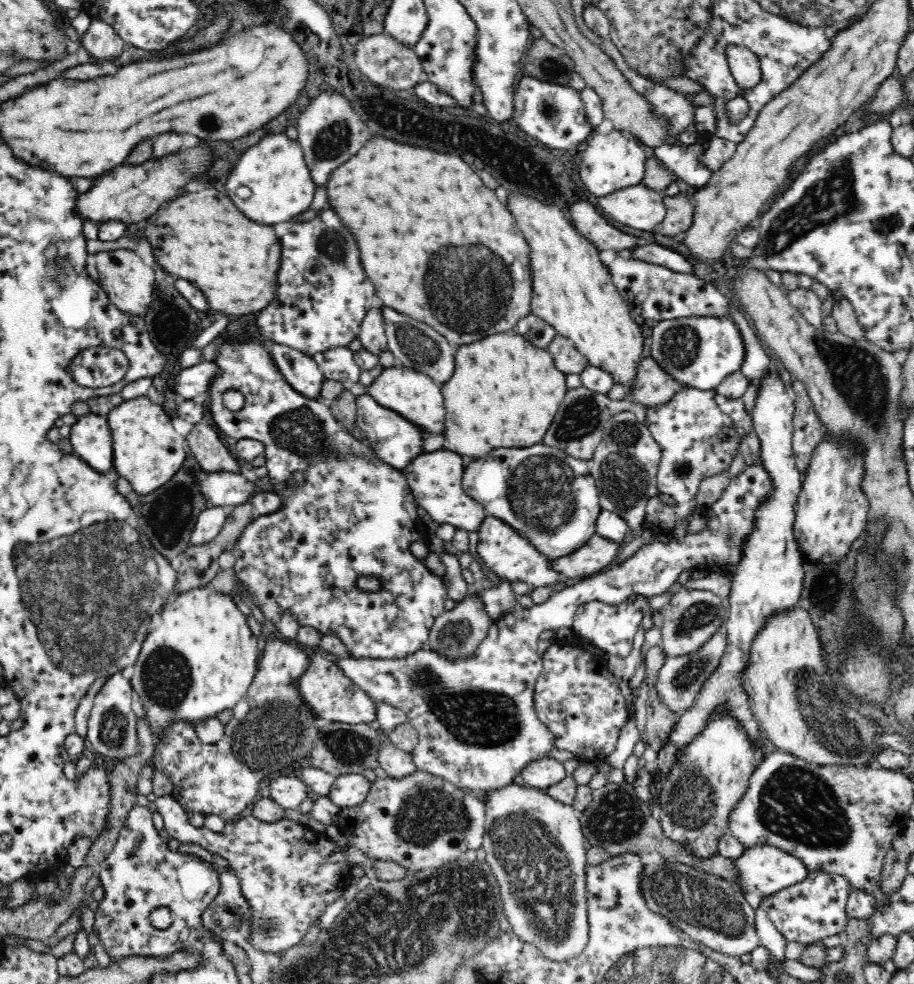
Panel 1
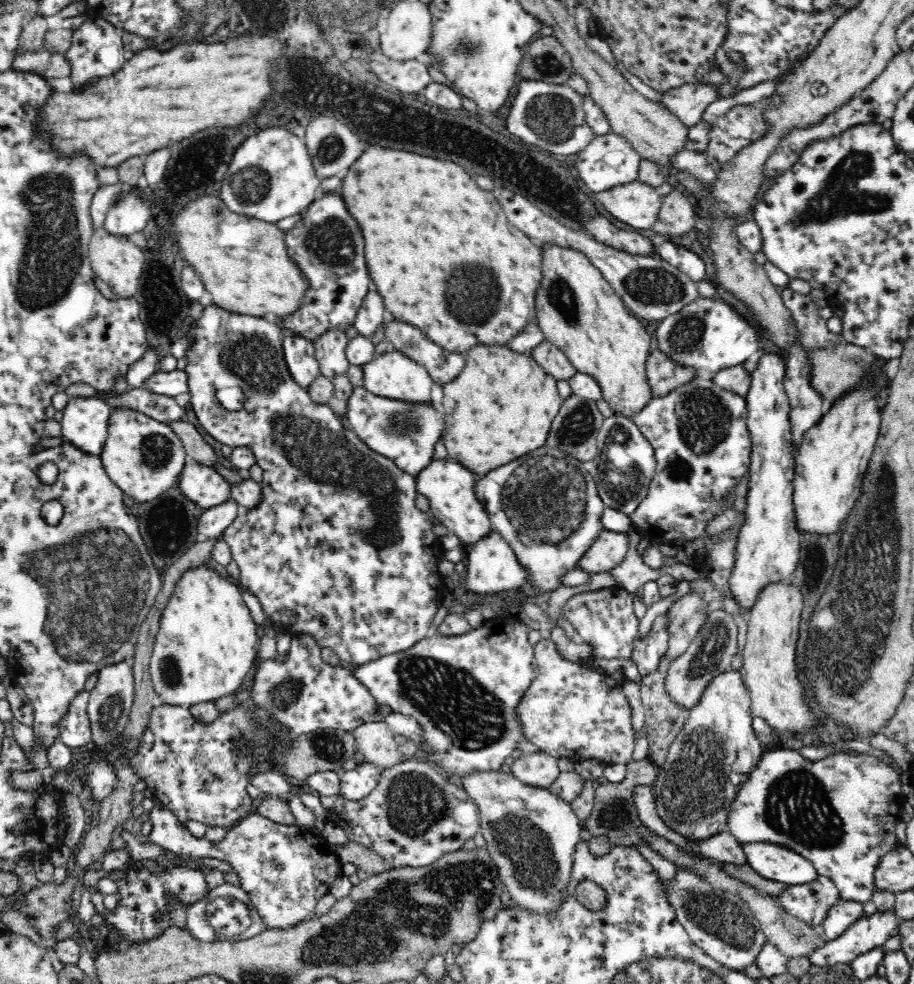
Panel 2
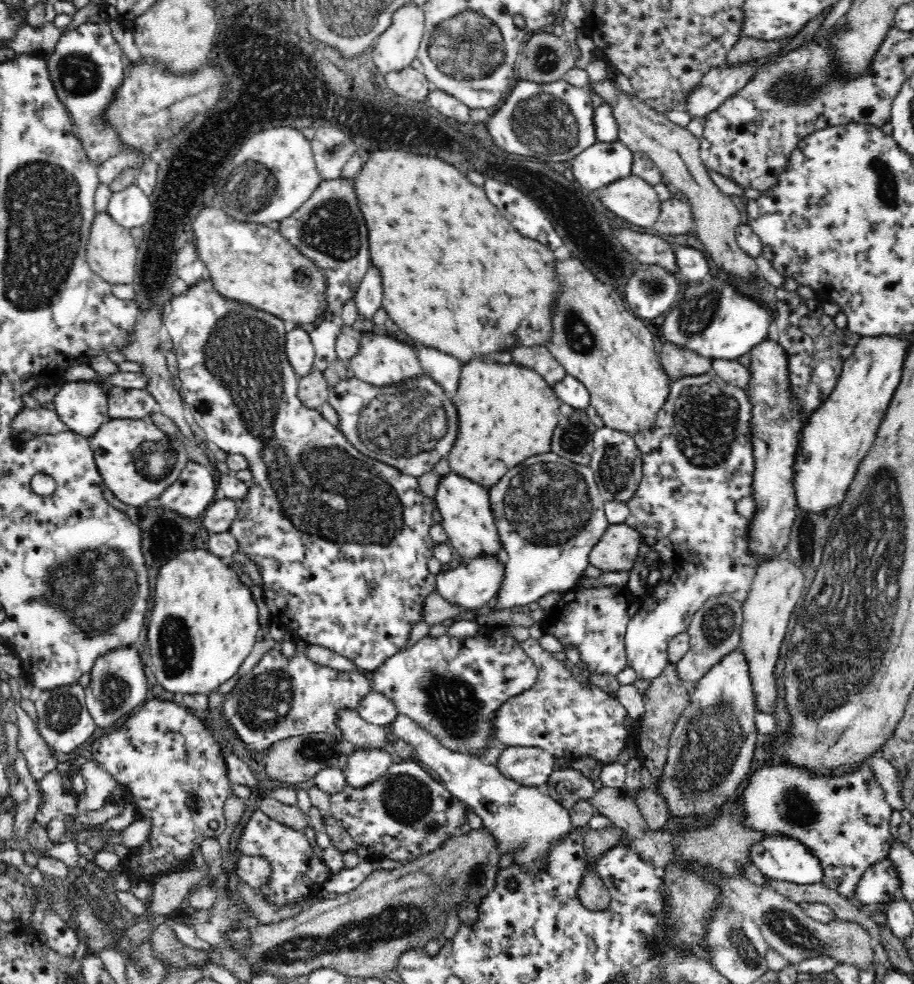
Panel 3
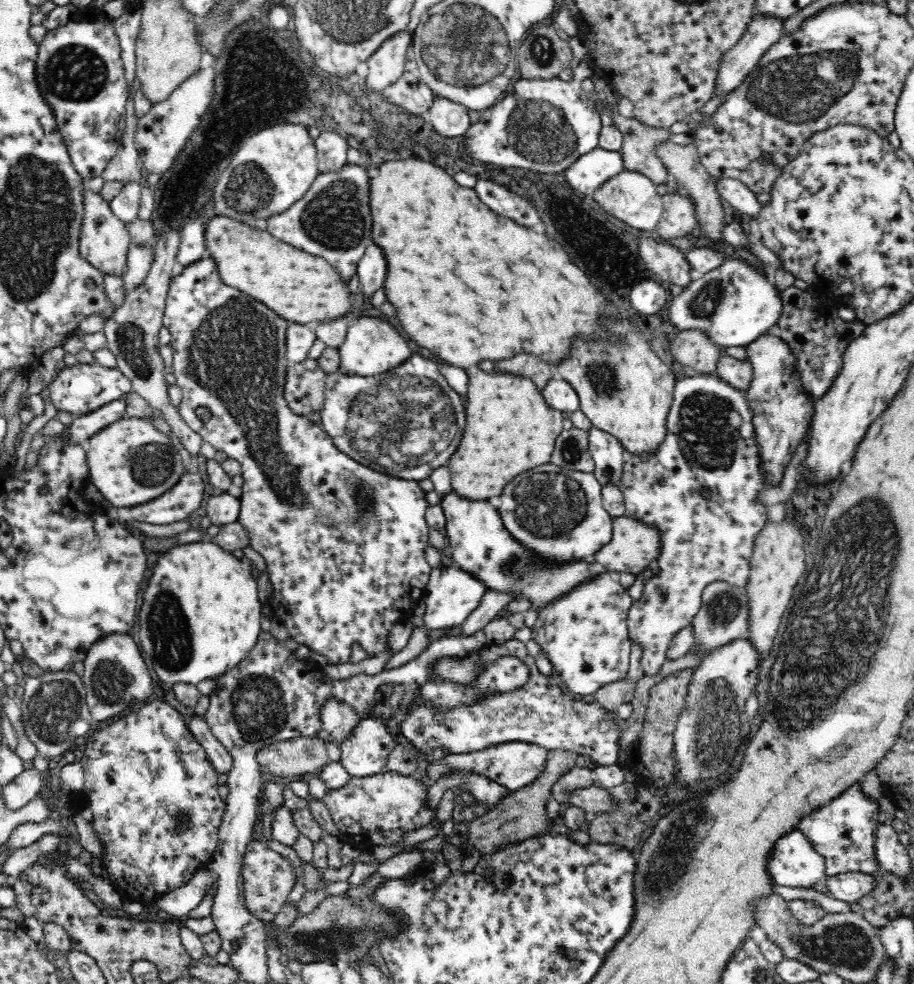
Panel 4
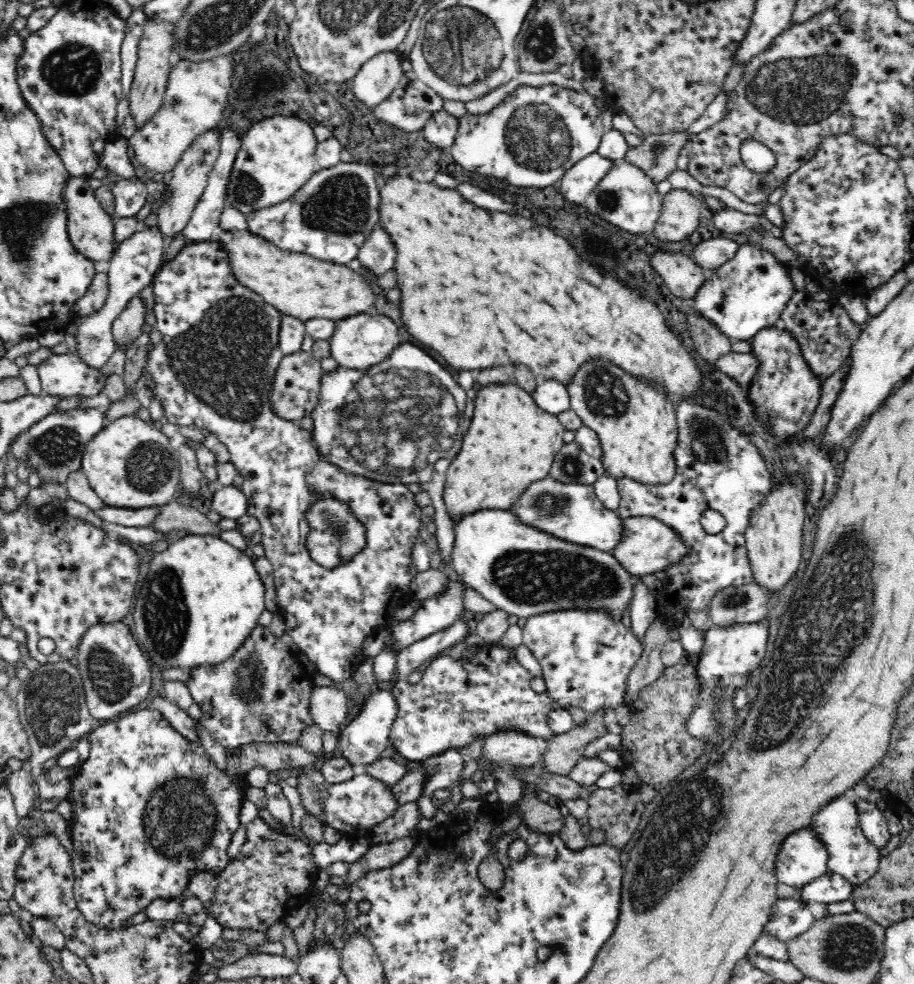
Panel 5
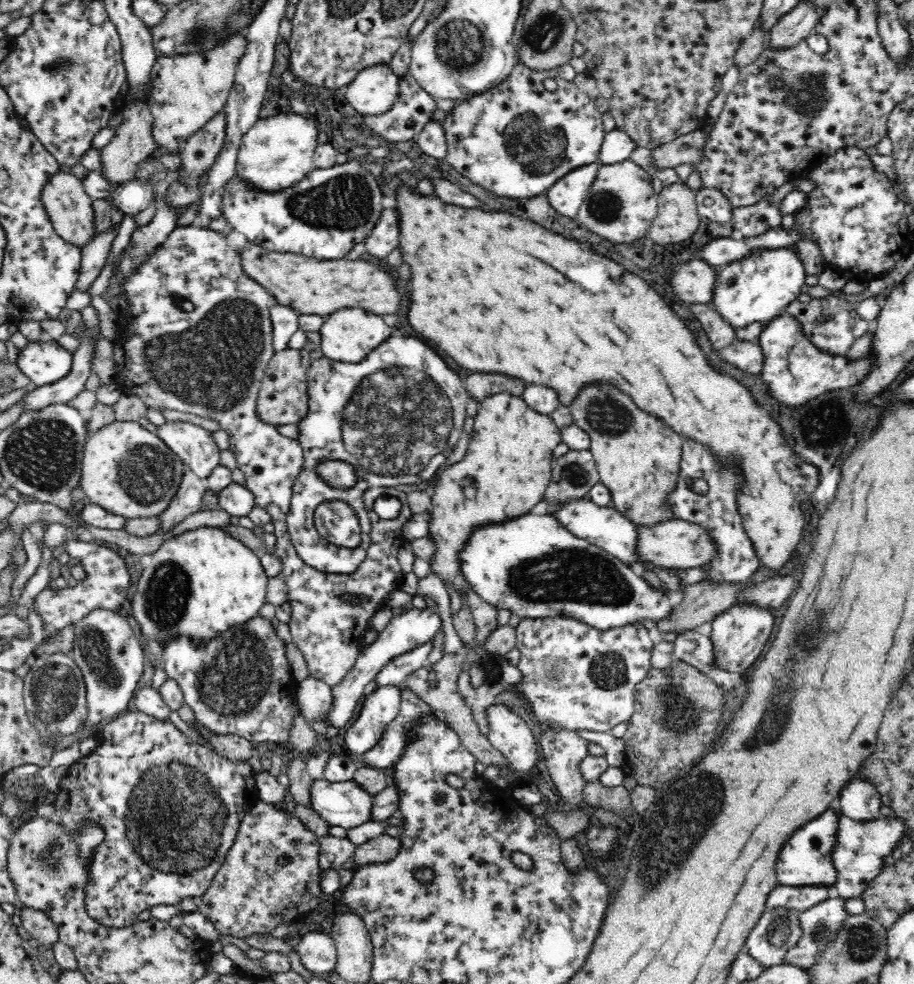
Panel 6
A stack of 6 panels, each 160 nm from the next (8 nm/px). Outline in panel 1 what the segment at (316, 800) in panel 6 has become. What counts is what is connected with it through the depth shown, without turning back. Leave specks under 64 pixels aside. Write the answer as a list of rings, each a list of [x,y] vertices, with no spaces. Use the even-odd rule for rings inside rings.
[[[417,769],[406,777],[388,775],[377,778],[366,800],[358,806],[340,809],[334,824],[342,834],[350,836],[352,845],[369,859],[388,860],[408,871],[414,871],[438,868],[446,862],[463,857],[466,850],[477,851],[483,844],[484,816],[484,801],[480,794],[457,788],[444,778]]]

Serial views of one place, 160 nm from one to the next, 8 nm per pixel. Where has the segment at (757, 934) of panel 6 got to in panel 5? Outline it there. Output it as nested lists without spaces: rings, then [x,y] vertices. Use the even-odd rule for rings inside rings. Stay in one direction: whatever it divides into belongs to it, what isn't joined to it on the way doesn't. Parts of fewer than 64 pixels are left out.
[[[777,899],[771,906],[770,917],[761,933],[787,944],[804,934],[814,924],[814,921],[814,916],[804,901]]]

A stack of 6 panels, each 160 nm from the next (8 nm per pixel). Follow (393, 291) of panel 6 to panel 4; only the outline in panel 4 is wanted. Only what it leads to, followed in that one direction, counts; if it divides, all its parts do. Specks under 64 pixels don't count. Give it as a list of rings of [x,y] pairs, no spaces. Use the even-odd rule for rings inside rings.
[[[217,215],[208,223],[206,230],[206,247],[212,259],[216,261],[221,281],[230,287],[238,288],[252,298],[266,304],[276,314],[286,320],[303,325],[314,325],[319,321],[343,318],[354,304],[354,293],[350,291],[350,284],[341,279],[340,273],[324,258],[304,254],[294,246],[280,242],[266,231],[252,226],[252,223],[240,223],[230,217]]]

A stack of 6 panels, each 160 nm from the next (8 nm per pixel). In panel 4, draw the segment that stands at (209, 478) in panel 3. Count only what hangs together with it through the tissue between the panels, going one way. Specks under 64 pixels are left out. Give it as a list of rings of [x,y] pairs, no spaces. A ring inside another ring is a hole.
[[[184,473],[170,490],[151,502],[121,511],[122,518],[148,522],[148,524],[172,524],[187,520],[202,502],[204,482],[199,473]]]

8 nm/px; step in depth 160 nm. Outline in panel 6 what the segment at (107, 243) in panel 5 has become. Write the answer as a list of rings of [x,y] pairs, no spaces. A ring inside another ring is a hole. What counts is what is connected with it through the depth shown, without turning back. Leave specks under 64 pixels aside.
[[[58,171],[54,176],[50,176],[50,180],[44,184],[40,192],[40,201],[48,213],[54,231],[63,240],[80,248],[93,240],[95,234],[93,202],[86,195],[82,181],[76,175]]]

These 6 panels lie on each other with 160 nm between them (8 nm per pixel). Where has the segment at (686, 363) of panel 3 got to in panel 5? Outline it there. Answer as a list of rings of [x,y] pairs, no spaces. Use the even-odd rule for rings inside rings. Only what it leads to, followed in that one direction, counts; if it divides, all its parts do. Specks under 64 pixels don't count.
[[[689,311],[688,336],[692,336],[696,352],[704,358],[710,365],[715,363],[725,354],[732,352],[731,338],[725,336],[723,332],[711,320],[704,318],[695,311]]]

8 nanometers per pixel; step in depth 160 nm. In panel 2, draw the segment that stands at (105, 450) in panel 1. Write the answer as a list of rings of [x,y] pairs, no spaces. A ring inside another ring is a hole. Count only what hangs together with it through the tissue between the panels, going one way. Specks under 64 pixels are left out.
[[[70,396],[62,409],[62,438],[84,452],[99,455],[113,411],[102,398]]]

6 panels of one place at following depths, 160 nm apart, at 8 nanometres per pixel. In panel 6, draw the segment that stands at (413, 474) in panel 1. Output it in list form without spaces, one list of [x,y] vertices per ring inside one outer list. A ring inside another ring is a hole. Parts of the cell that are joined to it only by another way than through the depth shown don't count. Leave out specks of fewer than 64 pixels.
[[[550,513],[544,514],[544,516],[536,516],[536,514],[524,514],[520,518],[514,518],[510,522],[502,522],[502,524],[496,524],[496,526],[477,526],[473,528],[470,538],[464,547],[464,550],[460,553],[461,571],[464,575],[465,581],[476,591],[476,594],[480,598],[483,598],[488,604],[495,606],[497,609],[506,608],[511,613],[516,614],[522,618],[535,619],[535,618],[554,618],[554,617],[566,617],[580,619],[580,621],[594,627],[598,630],[608,630],[610,628],[622,627],[627,625],[635,625],[642,620],[651,620],[658,624],[661,620],[667,619],[671,612],[678,605],[672,605],[670,598],[666,591],[654,589],[641,574],[630,568],[624,561],[612,556],[609,552],[602,550],[599,546],[594,546],[591,542],[588,542],[584,538],[578,538],[572,534],[567,528],[564,528],[558,522],[558,519]]]

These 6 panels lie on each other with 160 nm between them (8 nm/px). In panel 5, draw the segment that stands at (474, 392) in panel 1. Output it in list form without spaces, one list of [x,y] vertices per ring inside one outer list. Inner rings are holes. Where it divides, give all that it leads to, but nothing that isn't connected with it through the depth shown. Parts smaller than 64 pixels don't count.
[[[512,383],[483,386],[473,400],[474,410],[467,434],[461,441],[461,449],[450,463],[444,480],[442,499],[452,523],[467,514],[480,510],[508,510],[520,494],[536,480],[544,480],[556,453],[564,446],[564,427],[555,414],[550,414],[534,403],[531,393]]]

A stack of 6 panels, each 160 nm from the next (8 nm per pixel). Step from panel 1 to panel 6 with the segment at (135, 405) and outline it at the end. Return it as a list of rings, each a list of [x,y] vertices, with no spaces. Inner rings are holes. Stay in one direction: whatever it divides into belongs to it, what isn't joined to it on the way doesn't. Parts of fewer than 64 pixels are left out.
[[[118,422],[107,424],[95,433],[87,435],[81,466],[79,486],[84,489],[90,505],[100,506],[107,512],[124,517],[158,517],[172,502],[183,477],[184,464],[168,448],[164,441],[150,427],[143,427],[138,422]]]

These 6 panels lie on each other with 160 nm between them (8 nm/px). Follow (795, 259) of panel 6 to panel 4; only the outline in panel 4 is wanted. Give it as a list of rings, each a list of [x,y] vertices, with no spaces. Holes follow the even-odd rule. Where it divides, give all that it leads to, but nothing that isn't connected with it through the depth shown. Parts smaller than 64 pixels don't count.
[[[732,258],[719,268],[706,272],[702,278],[693,280],[688,288],[675,291],[675,298],[669,305],[669,319],[679,331],[697,328],[705,332],[714,344],[723,350],[730,346],[748,346],[756,338],[762,336],[779,321],[783,311],[780,297],[773,278],[765,274],[762,267],[752,266],[746,258]]]

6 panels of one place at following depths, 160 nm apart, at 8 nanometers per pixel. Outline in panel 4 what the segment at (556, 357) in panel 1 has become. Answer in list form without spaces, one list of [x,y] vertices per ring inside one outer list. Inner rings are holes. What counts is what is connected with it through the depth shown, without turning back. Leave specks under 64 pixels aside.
[[[517,354],[510,360],[496,361],[494,373],[512,374],[526,377],[542,390],[548,379],[552,378],[550,364],[545,364],[532,354]]]

